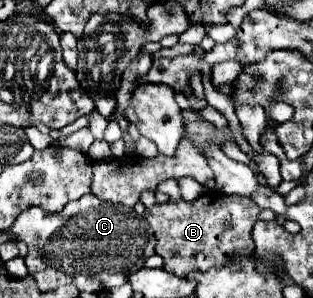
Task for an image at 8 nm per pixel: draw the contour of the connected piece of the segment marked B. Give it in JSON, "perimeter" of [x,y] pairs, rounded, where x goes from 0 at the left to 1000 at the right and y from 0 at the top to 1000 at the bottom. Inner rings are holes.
{"perimeter":[[[696,638],[658,644],[620,678],[530,678],[466,698],[466,738],[498,785],[498,852],[524,866],[524,899],[562,926],[613,906],[658,913],[684,886],[722,886],[760,859],[812,852],[805,765],[824,745],[831,698],[786,658],[722,658]],[[696,651],[696,658],[677,658]]]}

